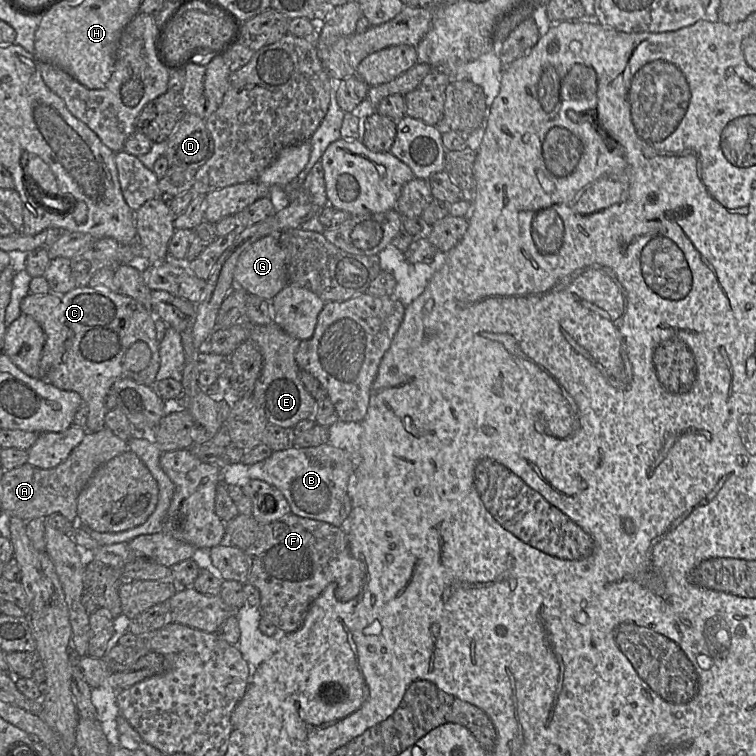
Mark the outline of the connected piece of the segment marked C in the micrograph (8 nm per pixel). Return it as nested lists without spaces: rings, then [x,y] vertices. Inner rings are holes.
[[[78,286],[64,294],[29,293],[21,300],[20,310],[36,320],[45,333],[40,358],[42,378],[59,389],[77,392],[87,405],[86,431],[105,427],[105,397],[117,380],[126,377],[146,386],[154,385],[160,368],[157,319],[133,298],[105,287]],[[136,341],[148,345],[151,360],[140,372],[124,370],[124,355]]]

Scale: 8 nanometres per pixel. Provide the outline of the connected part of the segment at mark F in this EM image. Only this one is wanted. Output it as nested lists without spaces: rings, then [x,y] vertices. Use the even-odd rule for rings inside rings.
[[[292,513],[276,521],[261,524],[255,542],[244,550],[248,564],[248,583],[260,593],[259,613],[262,618],[273,623],[280,633],[298,630],[312,602],[330,584],[347,576],[360,562],[351,553],[346,532],[330,523],[304,518]]]

